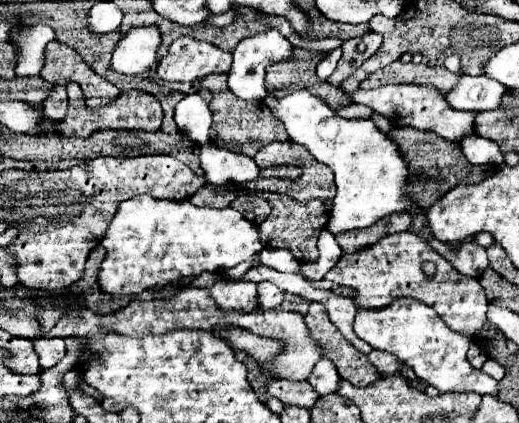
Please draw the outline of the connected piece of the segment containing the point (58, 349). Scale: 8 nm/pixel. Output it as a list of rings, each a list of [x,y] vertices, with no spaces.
[[[47,337],[35,339],[33,347],[39,355],[39,363],[41,363],[43,369],[51,369],[53,365],[57,365],[65,357],[65,341],[59,339],[59,337],[55,337],[55,339],[47,339]]]

